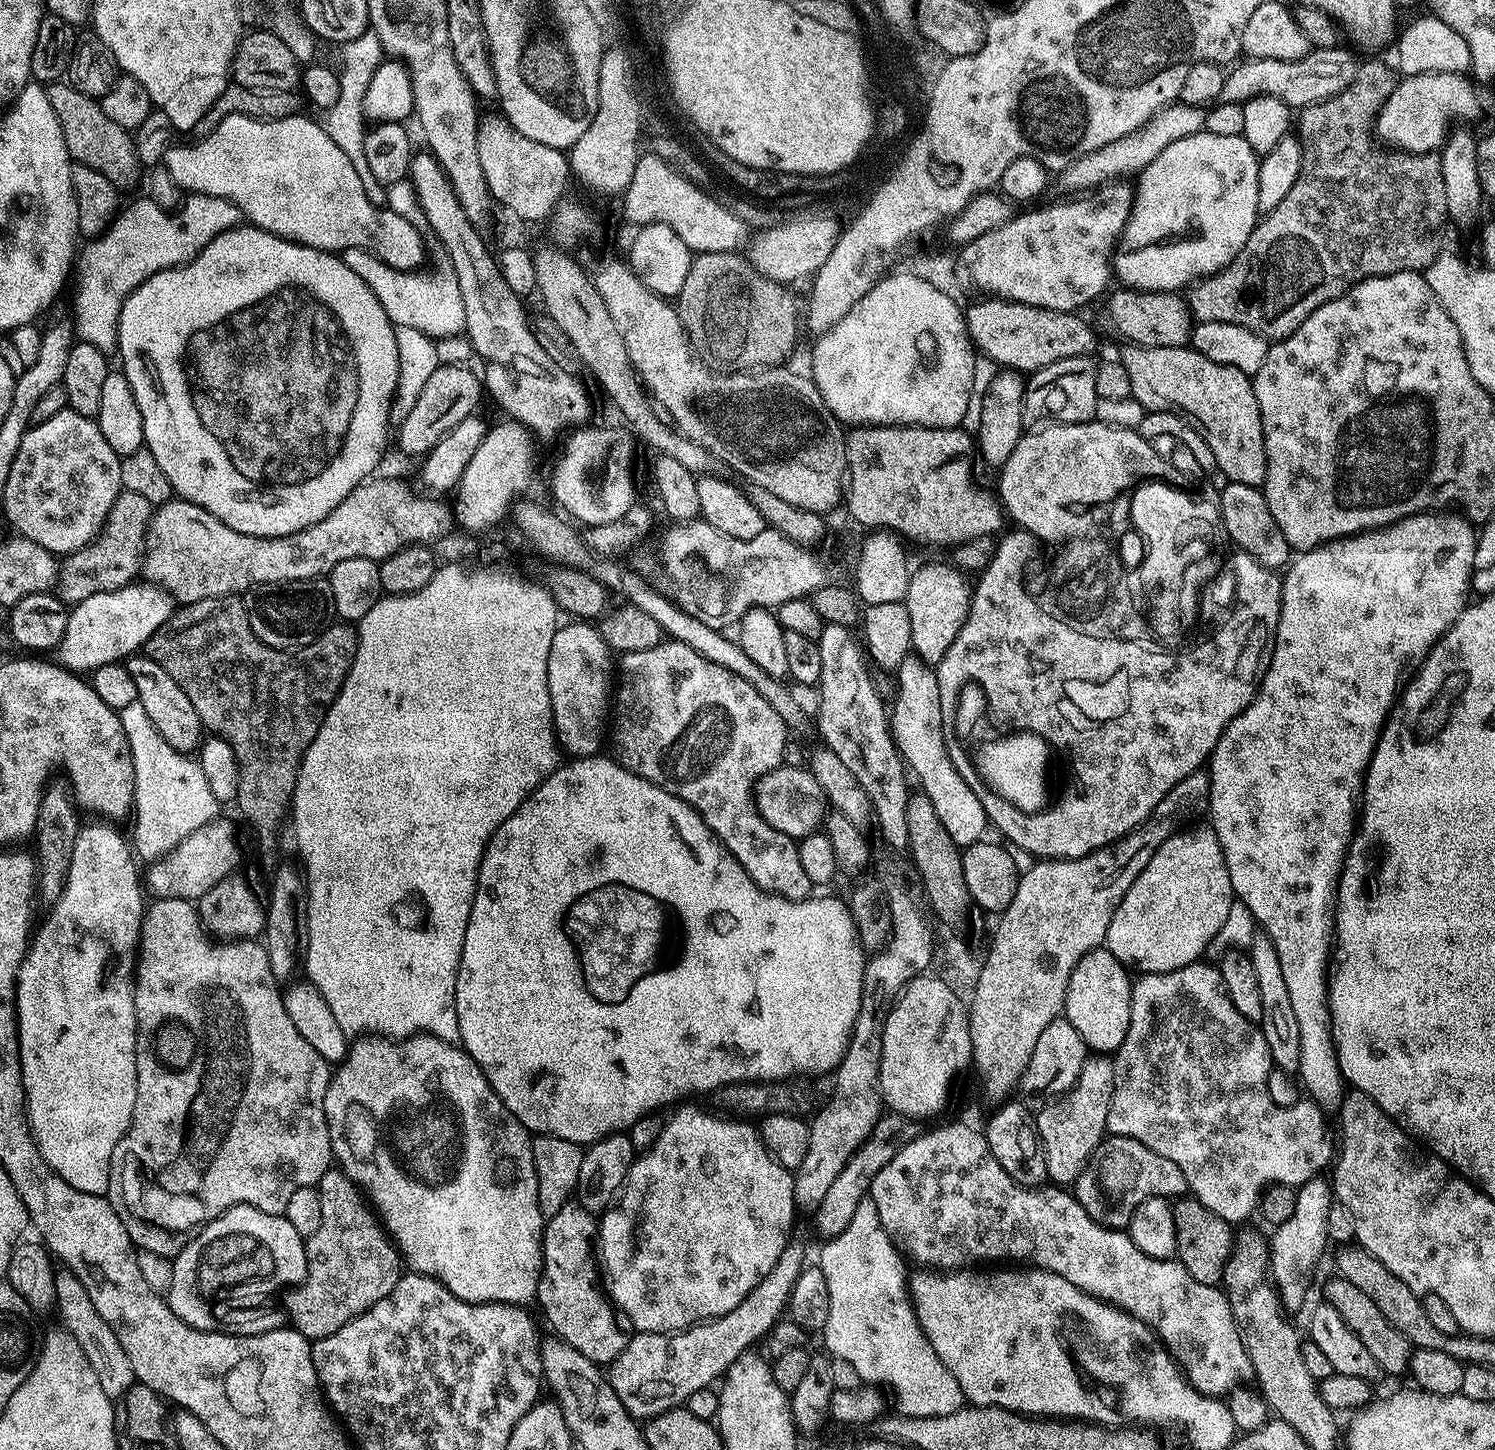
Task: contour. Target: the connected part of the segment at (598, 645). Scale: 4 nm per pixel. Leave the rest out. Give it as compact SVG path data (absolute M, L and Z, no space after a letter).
M588 622L568 623L572 624L561 623L559 627L557 627L556 633L554 634L554 642L550 642L550 658L548 659L548 689L550 690L550 706L552 707L552 727L555 729L555 739L557 745L559 745L565 753L568 751L569 753L567 755L569 757L579 758L582 756L594 756L603 749L600 747L604 744L604 731L606 731L607 728L609 731L610 728L610 709L614 704L614 652L604 640L599 627L593 626Z

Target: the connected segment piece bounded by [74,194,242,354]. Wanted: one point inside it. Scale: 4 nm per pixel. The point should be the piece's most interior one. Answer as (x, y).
(146, 239)

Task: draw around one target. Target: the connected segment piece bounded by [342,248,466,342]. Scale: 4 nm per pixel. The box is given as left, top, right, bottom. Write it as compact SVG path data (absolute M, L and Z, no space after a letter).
M348 248L342 254L342 259L370 290L374 290L374 296L382 302L382 308L392 319L395 326L411 326L414 330L422 330L433 340L443 341L443 336L456 336L464 332L466 322L466 310L462 306L460 291L455 283L443 284L440 280L423 280L411 272L399 272L391 268L386 262L382 262L374 254L364 252L360 248Z

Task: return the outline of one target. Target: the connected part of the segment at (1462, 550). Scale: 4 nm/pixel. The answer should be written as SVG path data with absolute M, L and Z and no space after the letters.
M1453 515L1408 516L1407 519L1399 520L1398 523L1390 524L1386 528L1362 532L1359 536L1346 536L1342 540L1331 540L1320 548L1301 552L1287 565L1282 576L1284 581L1282 606L1270 666L1266 670L1264 681L1260 684L1260 691L1252 700L1252 705L1245 712L1234 717L1226 726L1222 738L1218 738L1216 749L1212 751L1210 763L1206 768L1208 780L1211 781L1207 815L1212 816L1210 827L1216 834L1216 841L1222 846L1222 854L1226 858L1226 870L1230 870L1230 882L1235 899L1247 906L1252 917L1256 919L1259 931L1268 937L1274 950L1278 950L1278 963L1282 966L1282 975L1290 993L1294 1018L1298 1018L1298 1038L1302 1038L1299 1083L1314 1103L1325 1110L1331 1109L1330 1107L1332 1110L1339 1109L1346 1093L1346 1081L1340 1073L1332 1037L1332 1019L1328 1009L1328 973L1330 949L1334 944L1336 884L1340 880L1340 870L1344 865L1344 856L1348 852L1348 843L1352 840L1352 833L1356 831L1358 823L1358 793L1364 787L1364 775L1376 749L1380 729L1388 721L1398 699L1398 689L1401 687L1400 675L1403 674L1404 667L1411 660L1423 661L1428 651L1437 644L1444 631L1460 616L1470 600L1477 533L1469 521L1450 516Z

